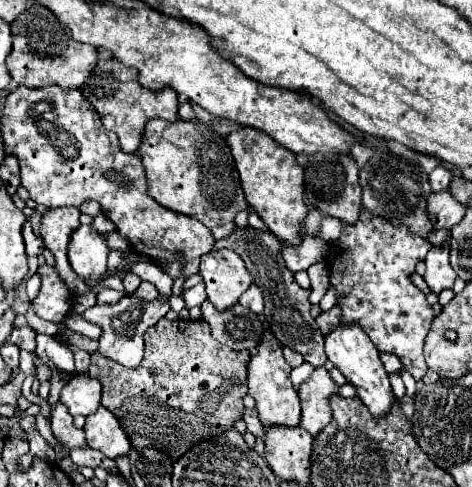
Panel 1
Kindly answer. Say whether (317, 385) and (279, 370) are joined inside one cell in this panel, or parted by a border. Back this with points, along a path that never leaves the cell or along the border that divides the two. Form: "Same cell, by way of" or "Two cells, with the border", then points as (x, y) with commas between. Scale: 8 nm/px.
Two cells, with the border (297, 388), (302, 411), (300, 426)

